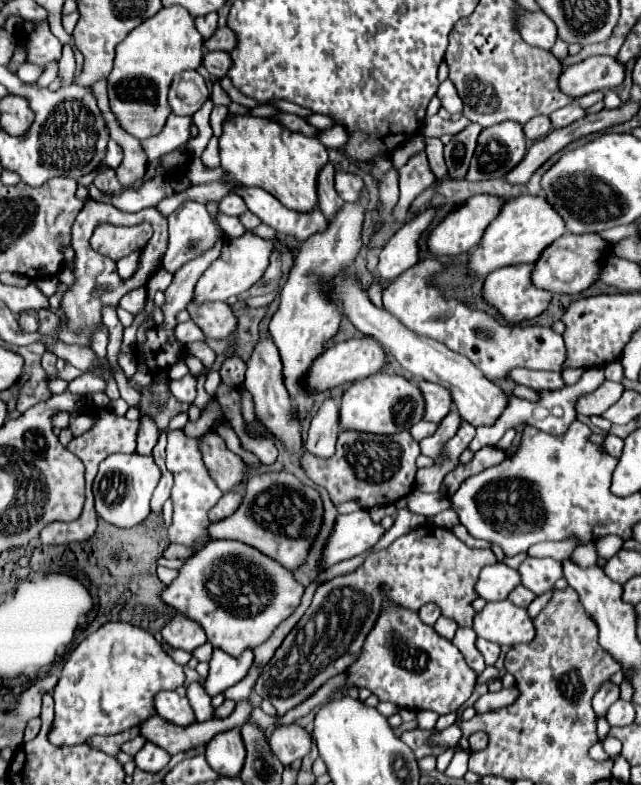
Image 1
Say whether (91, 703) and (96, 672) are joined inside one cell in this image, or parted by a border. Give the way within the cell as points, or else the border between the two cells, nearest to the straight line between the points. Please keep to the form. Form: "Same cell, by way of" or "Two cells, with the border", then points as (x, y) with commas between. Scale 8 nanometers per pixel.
Same cell, by way of (95, 688)

